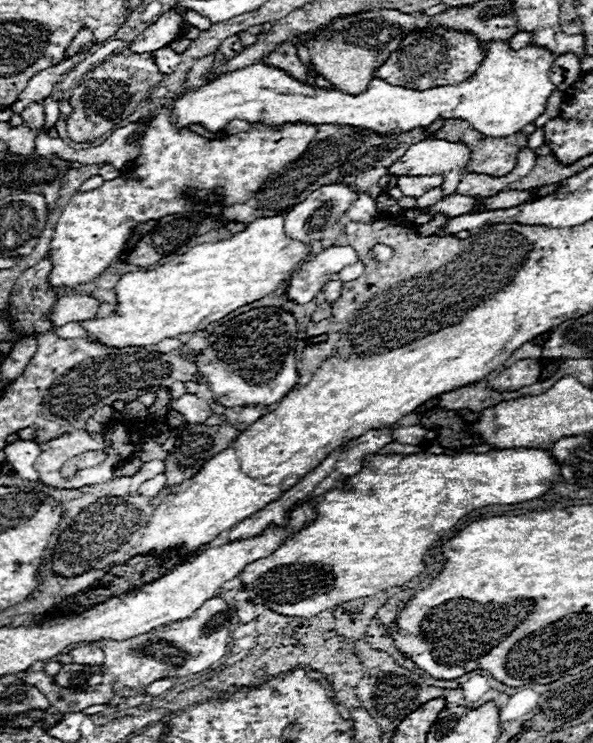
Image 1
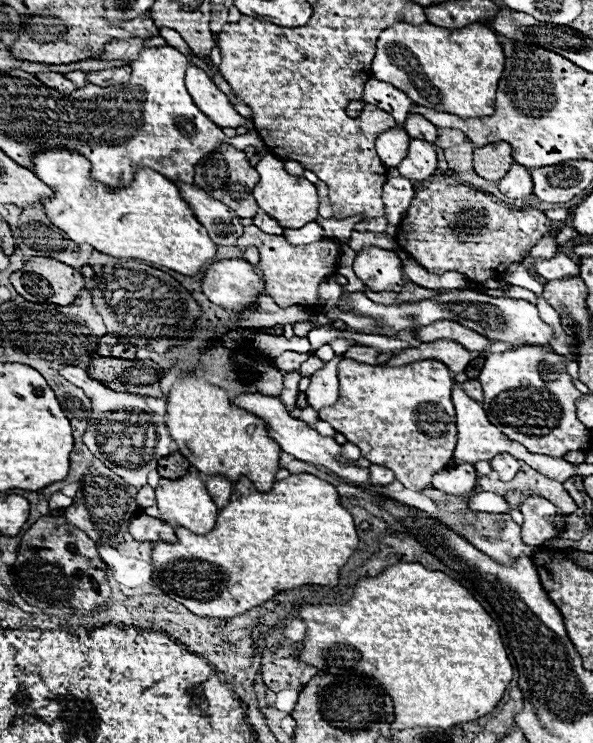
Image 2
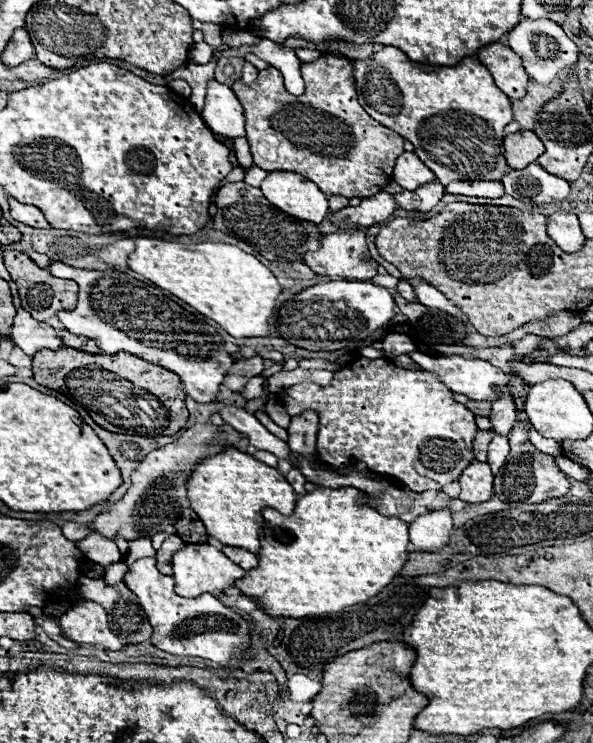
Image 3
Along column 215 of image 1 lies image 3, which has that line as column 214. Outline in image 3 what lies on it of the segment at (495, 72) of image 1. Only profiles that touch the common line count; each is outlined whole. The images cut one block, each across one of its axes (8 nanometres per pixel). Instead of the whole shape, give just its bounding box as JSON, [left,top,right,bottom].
[202,80,246,138]

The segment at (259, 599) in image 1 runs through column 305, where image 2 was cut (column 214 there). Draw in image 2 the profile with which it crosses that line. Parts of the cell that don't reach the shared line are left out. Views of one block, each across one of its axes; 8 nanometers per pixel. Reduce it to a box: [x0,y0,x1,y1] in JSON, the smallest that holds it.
[154,474,358,618]

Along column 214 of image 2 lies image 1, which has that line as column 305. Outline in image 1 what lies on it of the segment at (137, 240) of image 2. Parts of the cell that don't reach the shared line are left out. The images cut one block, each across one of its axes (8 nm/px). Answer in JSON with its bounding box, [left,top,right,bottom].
[82,218,308,348]

